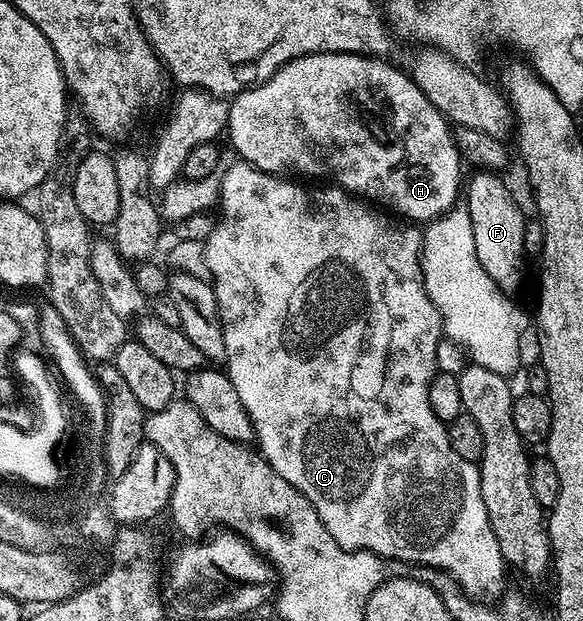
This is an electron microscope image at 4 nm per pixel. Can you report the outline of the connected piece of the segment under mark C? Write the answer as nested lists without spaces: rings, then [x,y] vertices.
[[[236,160],[225,174],[224,172],[225,170],[219,179],[220,214],[218,213],[216,227],[203,242],[203,246],[226,340],[226,373],[254,424],[255,445],[259,453],[270,464],[270,468],[278,472],[278,476],[282,476],[282,480],[298,488],[298,492],[302,492],[302,496],[310,500],[326,532],[330,532],[330,536],[334,536],[334,540],[342,548],[368,550],[380,558],[396,558],[400,562],[442,570],[456,581],[469,598],[499,599],[506,590],[506,563],[499,551],[498,540],[491,531],[486,507],[482,502],[477,463],[462,460],[462,456],[458,456],[458,452],[450,448],[447,425],[440,422],[430,409],[428,385],[438,373],[435,353],[442,339],[442,327],[440,313],[428,299],[424,277],[420,271],[421,231],[415,225],[401,224],[377,212],[371,205],[365,204],[346,190],[328,188],[332,190],[312,190],[308,194],[304,187],[307,185],[278,174],[267,174],[243,160]]]

